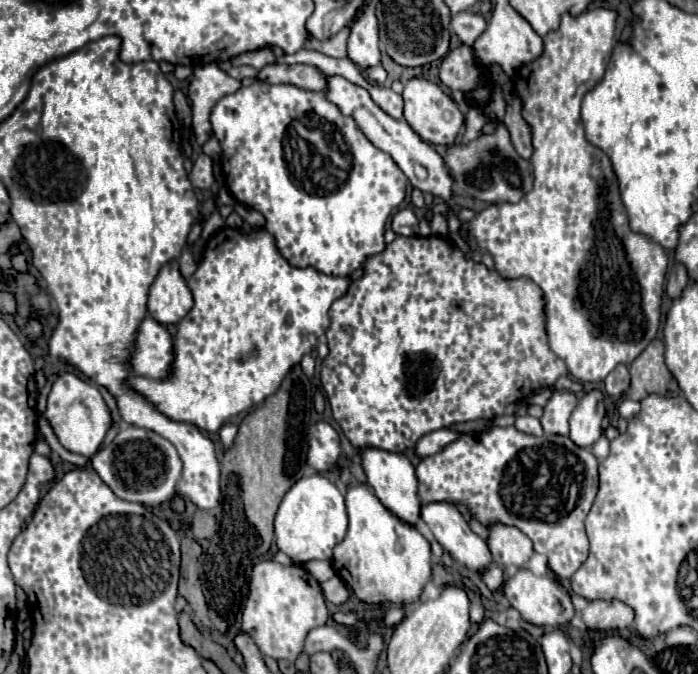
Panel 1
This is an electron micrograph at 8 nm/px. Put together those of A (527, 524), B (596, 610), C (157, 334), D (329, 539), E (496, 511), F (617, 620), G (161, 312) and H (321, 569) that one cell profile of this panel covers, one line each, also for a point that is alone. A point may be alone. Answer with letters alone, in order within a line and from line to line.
A E
B F
C
D
G
H

